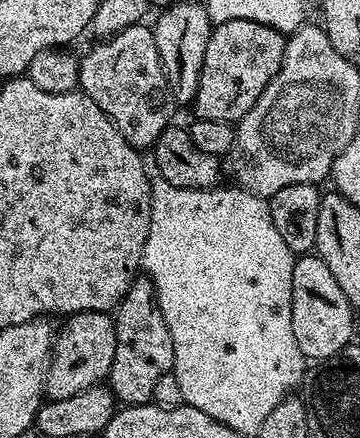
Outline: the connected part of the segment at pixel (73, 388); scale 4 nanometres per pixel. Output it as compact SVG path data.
M81 311L69 316L54 336L54 350L50 353L50 368L46 374L47 400L76 397L90 387L97 387L109 376L112 357L116 357L116 329L113 318L105 311Z

